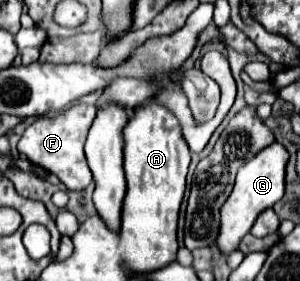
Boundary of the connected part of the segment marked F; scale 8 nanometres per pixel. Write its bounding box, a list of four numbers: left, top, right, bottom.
[17,103,95,191]

